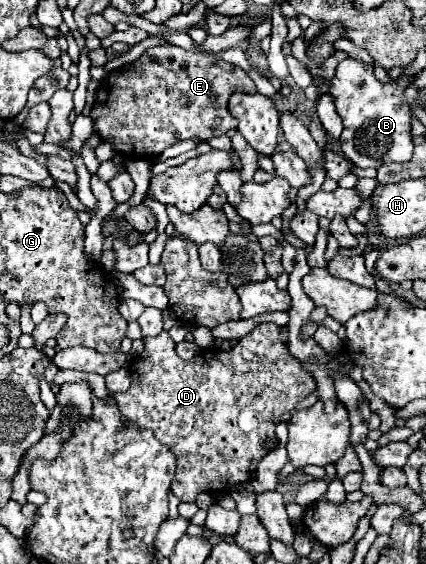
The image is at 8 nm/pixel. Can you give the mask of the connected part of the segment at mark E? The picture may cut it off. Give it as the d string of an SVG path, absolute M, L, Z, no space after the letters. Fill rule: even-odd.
M171 45L147 49L135 63L111 71L103 81L107 81L107 89L97 89L91 109L93 127L125 159L157 157L173 143L193 137L219 137L237 127L237 119L227 111L229 97L237 91L257 93L241 67Z

